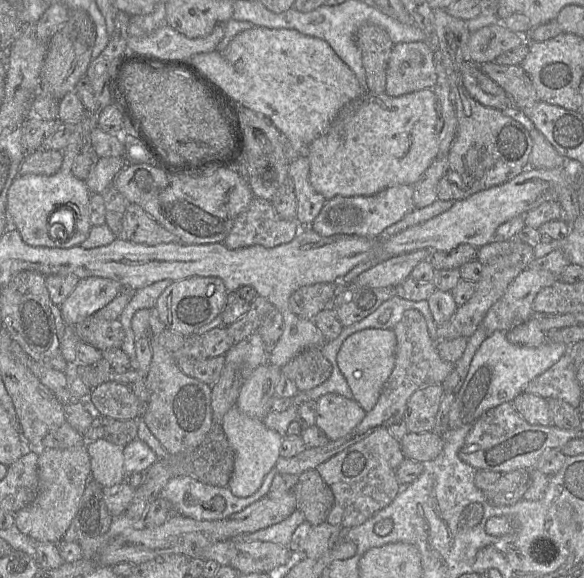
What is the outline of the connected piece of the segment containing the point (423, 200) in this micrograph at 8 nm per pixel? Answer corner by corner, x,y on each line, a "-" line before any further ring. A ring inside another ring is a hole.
437,156
421,178
413,184
413,202
415,208
432,204
437,197
437,186
448,169
448,156

